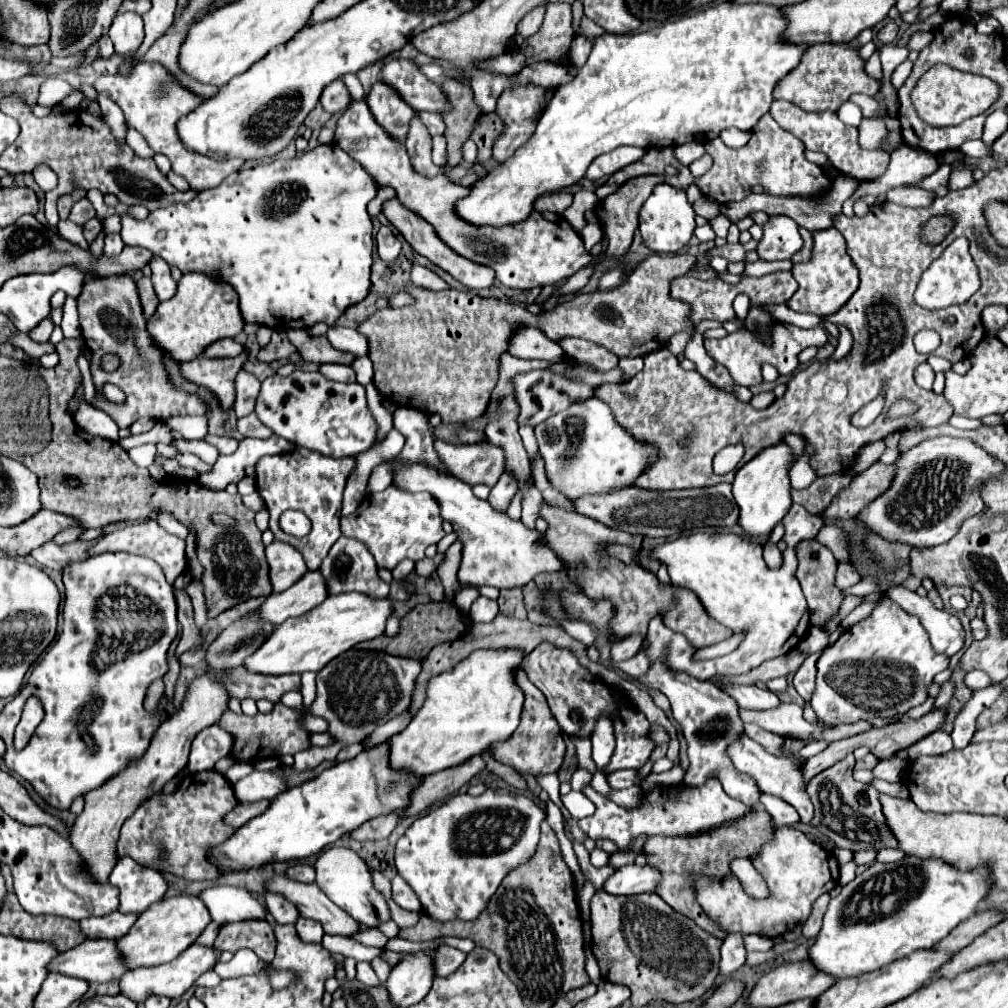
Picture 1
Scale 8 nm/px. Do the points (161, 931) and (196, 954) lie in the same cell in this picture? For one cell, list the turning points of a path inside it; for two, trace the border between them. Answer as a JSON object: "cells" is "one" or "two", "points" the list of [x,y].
{"cells":"two","points":[[129,970],[159,966],[166,962],[171,962],[178,958],[184,950],[187,950],[192,944],[196,943]]}

